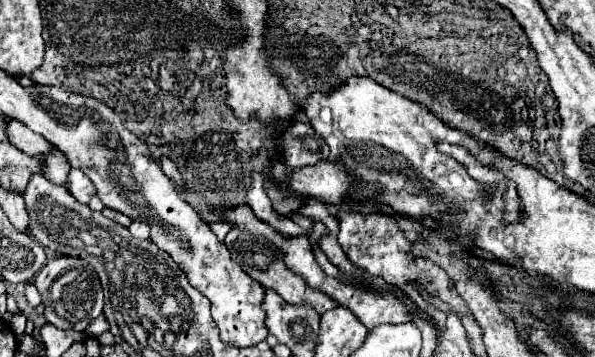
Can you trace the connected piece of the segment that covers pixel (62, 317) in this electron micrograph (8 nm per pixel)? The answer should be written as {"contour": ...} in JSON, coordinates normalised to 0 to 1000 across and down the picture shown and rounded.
{"contour":[[[97,717],[91,728],[81,728],[81,739],[67,756],[61,779],[61,807],[71,829],[77,896],[97,919],[108,919],[108,924],[121,919],[138,930],[161,885],[171,880],[175,835],[171,835],[171,801],[168,801],[165,768],[138,723]]]}

